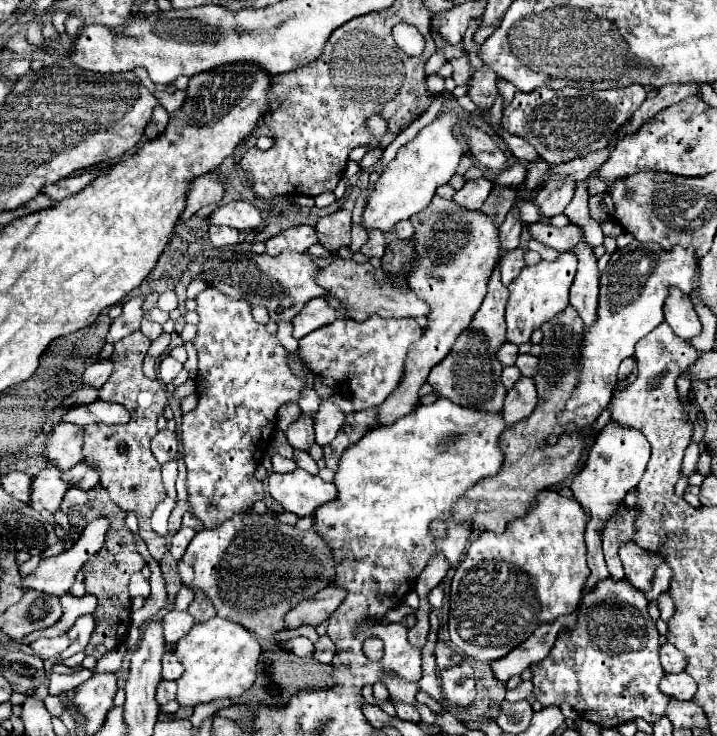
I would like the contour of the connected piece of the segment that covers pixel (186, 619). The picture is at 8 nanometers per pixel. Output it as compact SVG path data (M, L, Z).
M170 609L164 619L164 635L170 645L176 645L174 653L180 659L184 673L176 681L180 707L196 707L216 699L234 699L248 691L256 679L256 663L260 655L260 643L242 625L222 617L214 617L206 623L196 623L190 613Z

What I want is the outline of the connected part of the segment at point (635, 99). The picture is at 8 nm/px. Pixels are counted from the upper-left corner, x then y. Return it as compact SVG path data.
M628 85L624 89L550 89L540 87L532 93L516 93L510 105L504 105L504 129L526 139L550 165L568 163L576 157L600 151L646 99L646 89Z

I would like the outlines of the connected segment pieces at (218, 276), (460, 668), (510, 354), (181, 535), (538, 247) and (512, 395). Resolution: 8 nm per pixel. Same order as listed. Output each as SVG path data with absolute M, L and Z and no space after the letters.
M212 249L210 257L204 259L204 263L202 263L200 277L202 277L202 281L208 283L208 287L216 287L224 295L230 295L232 299L244 299L250 305L262 305L262 307L266 307L268 313L270 313L270 319L274 323L278 323L278 321L290 321L304 307L304 303L308 303L308 299L322 297L326 293L320 285L316 285L316 281L314 281L316 273L318 273L318 267L310 261L310 257L306 253L284 251L280 255L270 257L266 253L258 255L258 253L252 253L252 251L230 251L230 255L226 257L226 253L222 253L220 249Z
M466 661L440 671L440 685L446 695L446 701L452 705L468 707L474 701L474 671Z
M504 343L504 347L498 349L498 359L502 361L502 365L514 365L518 357L518 347L512 343Z
M182 527L182 529L172 537L172 541L170 541L170 553L172 553L174 559L180 559L180 557L184 555L184 551L186 551L186 547L188 547L188 543L192 541L194 535L196 535L194 529Z
M530 239L528 249L538 251L538 253L542 255L542 259L546 259L546 261L552 261L552 259L556 259L556 255L560 255L560 253L556 253L552 247L546 247L544 243L540 243L540 241L536 241L536 239Z
M522 377L514 389L508 391L506 395L506 401L504 401L504 411L502 411L502 417L506 421L506 427L512 427L514 423L526 419L534 407L538 403L538 397L536 397L536 387L534 387L534 379L530 377Z

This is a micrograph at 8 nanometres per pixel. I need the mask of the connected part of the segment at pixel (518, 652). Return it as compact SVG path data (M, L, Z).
M570 615L556 619L552 625L540 625L520 647L504 655L504 659L496 659L490 663L494 677L500 683L506 683L512 675L520 675L532 663L544 659L550 653L560 631L564 631L566 627L574 627L574 625L576 625L576 617L570 617Z

